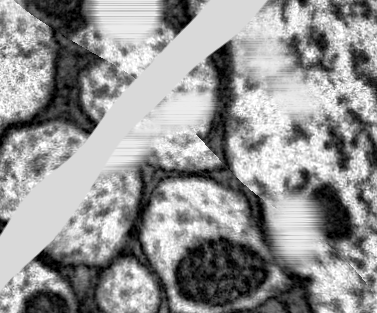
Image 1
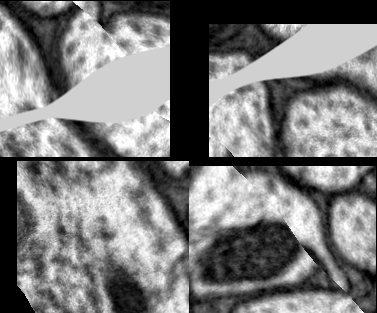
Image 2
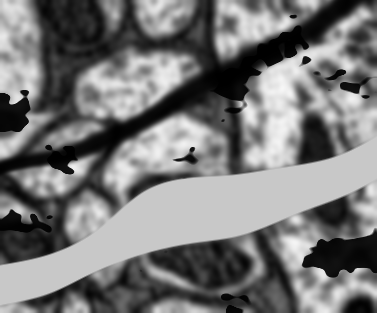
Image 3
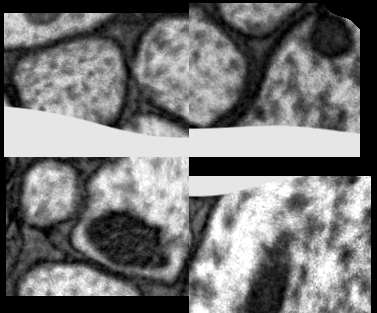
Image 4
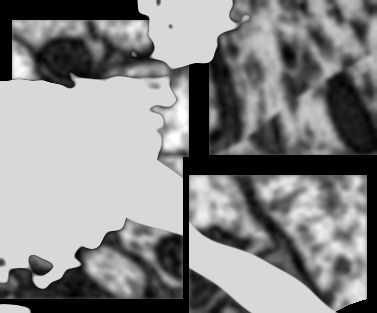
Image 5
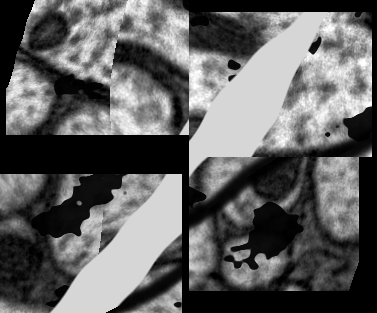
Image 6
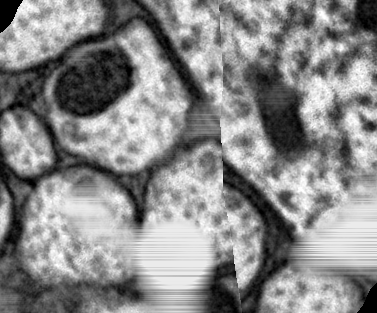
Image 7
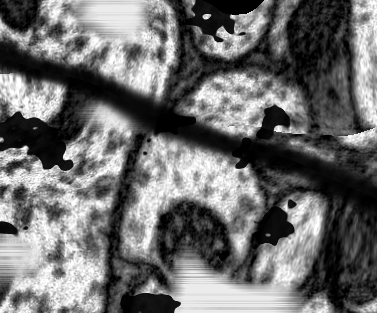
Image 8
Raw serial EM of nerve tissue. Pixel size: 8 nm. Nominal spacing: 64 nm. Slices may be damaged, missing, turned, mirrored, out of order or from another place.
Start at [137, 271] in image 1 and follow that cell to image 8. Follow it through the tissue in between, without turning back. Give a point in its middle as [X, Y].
[288, 244]

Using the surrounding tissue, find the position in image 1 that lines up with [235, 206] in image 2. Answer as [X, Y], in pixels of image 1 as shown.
[195, 220]

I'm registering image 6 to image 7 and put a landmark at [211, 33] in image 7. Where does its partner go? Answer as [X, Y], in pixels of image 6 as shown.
[297, 105]

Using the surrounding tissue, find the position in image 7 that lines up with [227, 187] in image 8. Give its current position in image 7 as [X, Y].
[102, 138]

